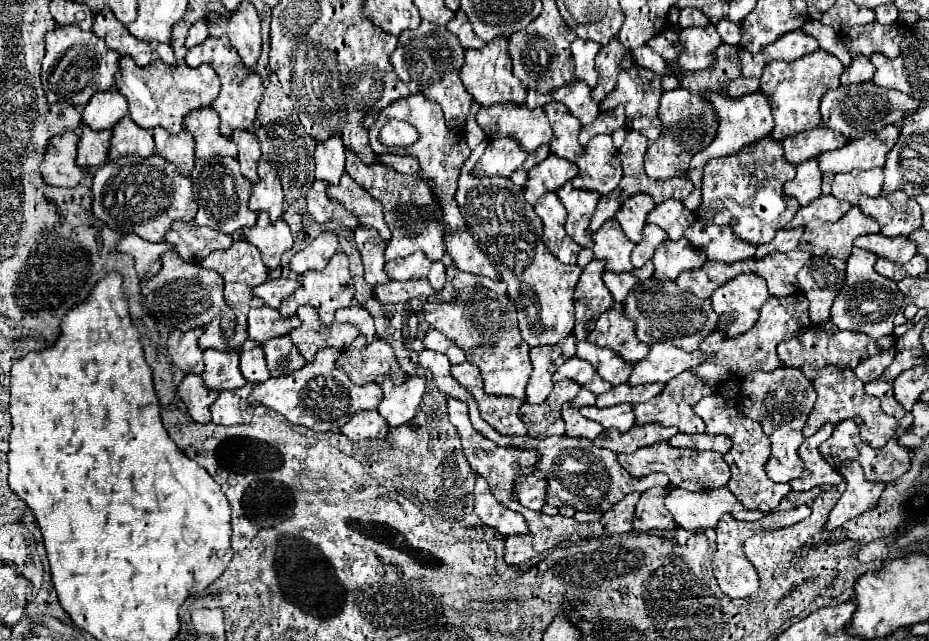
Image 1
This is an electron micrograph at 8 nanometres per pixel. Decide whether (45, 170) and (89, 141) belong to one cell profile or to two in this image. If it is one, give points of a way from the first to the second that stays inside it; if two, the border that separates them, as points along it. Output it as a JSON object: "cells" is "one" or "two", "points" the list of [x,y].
{"cells":"two","points":[[79,132],[76,162],[79,167],[91,171],[92,174]]}

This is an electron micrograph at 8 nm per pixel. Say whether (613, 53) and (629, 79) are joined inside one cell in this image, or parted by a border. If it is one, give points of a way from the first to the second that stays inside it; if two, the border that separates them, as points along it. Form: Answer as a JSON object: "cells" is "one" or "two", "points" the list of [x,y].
{"cells":"two","points":[[600,103],[608,94],[611,94],[611,91],[614,91],[618,74],[624,70],[629,70],[631,65],[635,65]]}

